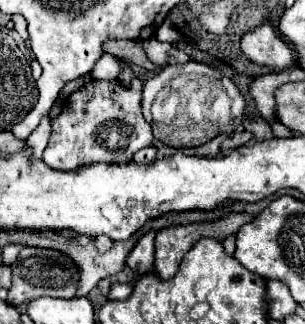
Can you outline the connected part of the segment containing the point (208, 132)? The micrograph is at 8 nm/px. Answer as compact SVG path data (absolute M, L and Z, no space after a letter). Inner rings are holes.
M203 62L165 66L143 86L143 114L159 142L173 148L193 148L219 134L235 130L235 120L247 116L247 100L231 78Z

